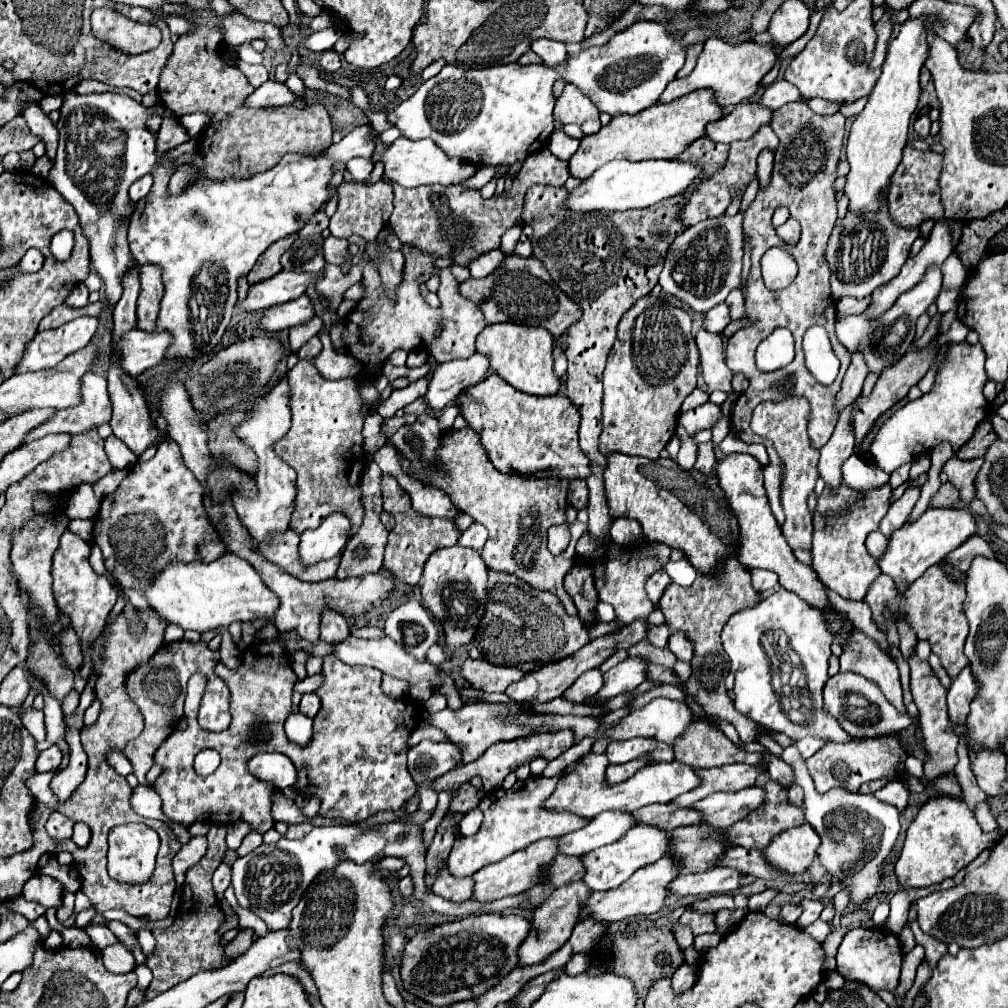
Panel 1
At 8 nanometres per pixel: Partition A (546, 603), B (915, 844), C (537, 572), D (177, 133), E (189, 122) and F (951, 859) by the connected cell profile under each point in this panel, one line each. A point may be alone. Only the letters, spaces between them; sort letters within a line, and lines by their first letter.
A
B F
C
D
E

